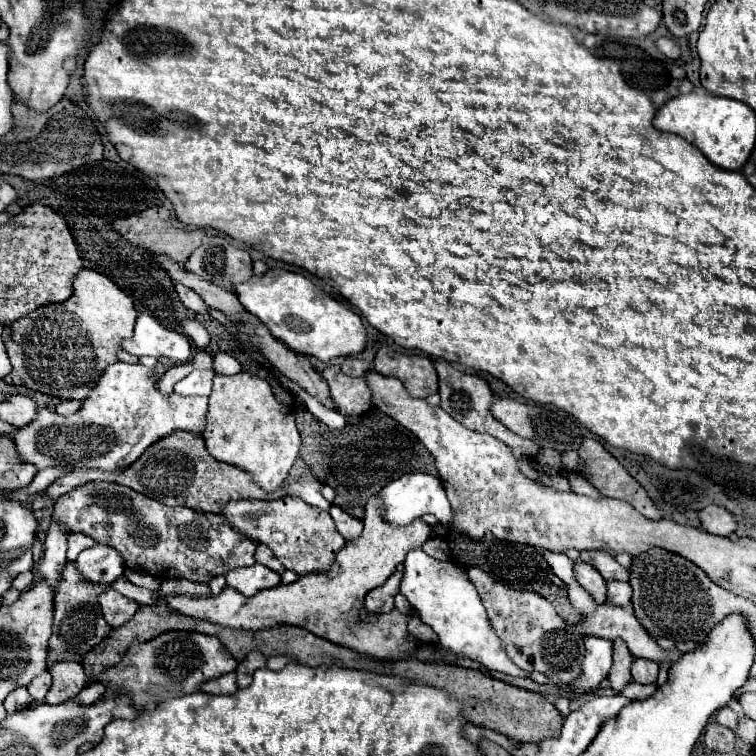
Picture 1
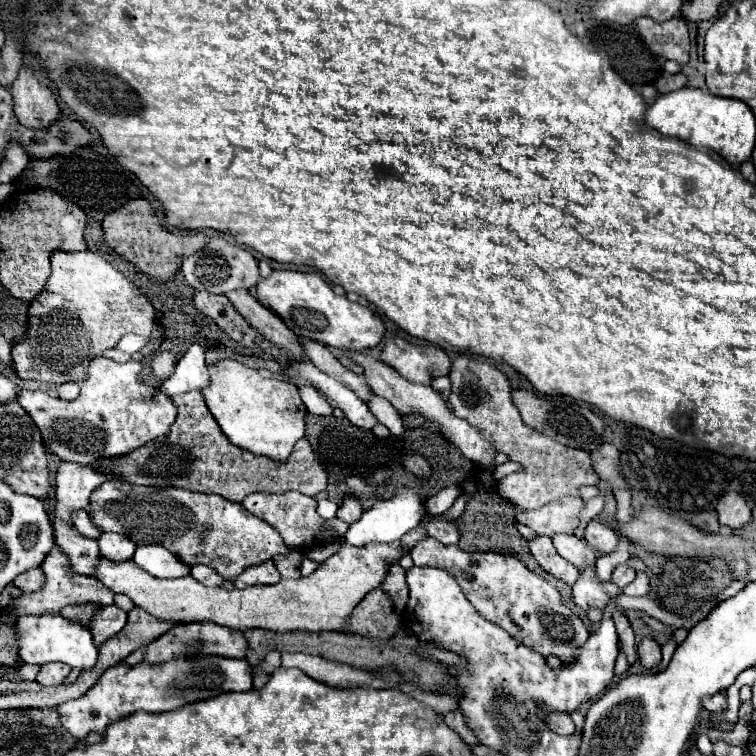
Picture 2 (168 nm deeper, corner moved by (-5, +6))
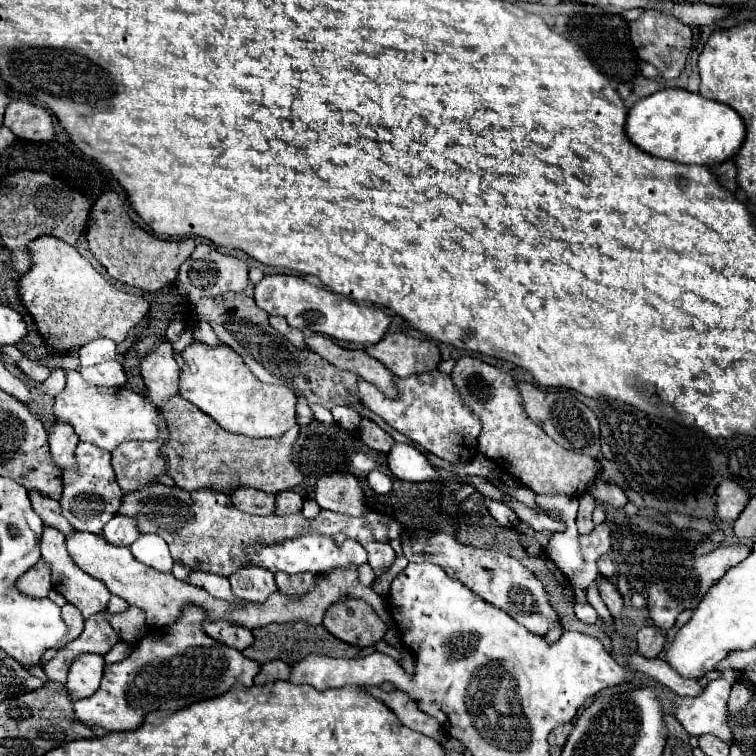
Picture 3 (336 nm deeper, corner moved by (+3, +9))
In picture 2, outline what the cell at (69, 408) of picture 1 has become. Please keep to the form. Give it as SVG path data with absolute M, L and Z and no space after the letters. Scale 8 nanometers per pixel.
M66 382L66 384L60 384L58 388L58 396L64 398L64 400L74 400L78 396L78 384L76 382Z

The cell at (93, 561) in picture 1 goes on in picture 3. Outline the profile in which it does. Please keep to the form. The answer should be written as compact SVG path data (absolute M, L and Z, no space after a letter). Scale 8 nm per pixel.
M114 517L112 521L108 521L104 525L102 537L116 547L130 547L136 539L138 539L140 531L136 527L136 523L130 517Z

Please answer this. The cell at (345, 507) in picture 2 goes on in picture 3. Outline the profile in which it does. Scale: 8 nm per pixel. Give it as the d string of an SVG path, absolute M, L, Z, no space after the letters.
M332 473L316 483L316 503L322 509L360 517L366 511L364 493L350 473Z

